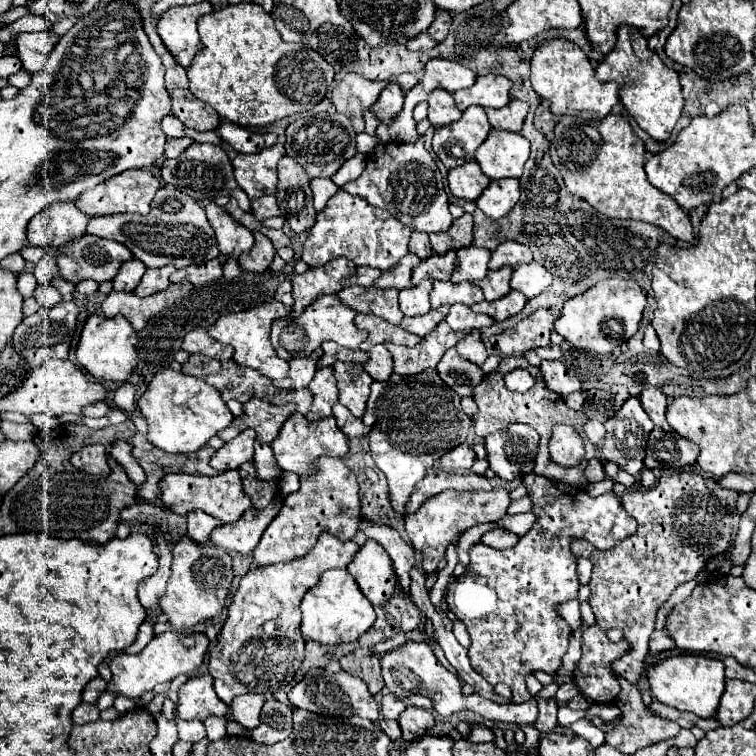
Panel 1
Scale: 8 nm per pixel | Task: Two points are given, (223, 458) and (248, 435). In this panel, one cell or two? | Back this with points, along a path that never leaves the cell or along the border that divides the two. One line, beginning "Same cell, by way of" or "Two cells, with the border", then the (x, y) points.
Same cell, by way of (236, 449)

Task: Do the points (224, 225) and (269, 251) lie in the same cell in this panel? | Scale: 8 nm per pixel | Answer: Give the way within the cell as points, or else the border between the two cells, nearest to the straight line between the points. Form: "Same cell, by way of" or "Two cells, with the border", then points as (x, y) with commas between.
Two cells, with the border (244, 271), (244, 269), (242, 269), (241, 265), (238, 263), (238, 259), (244, 253), (250, 252), (250, 249), (254, 246), (253, 233)

